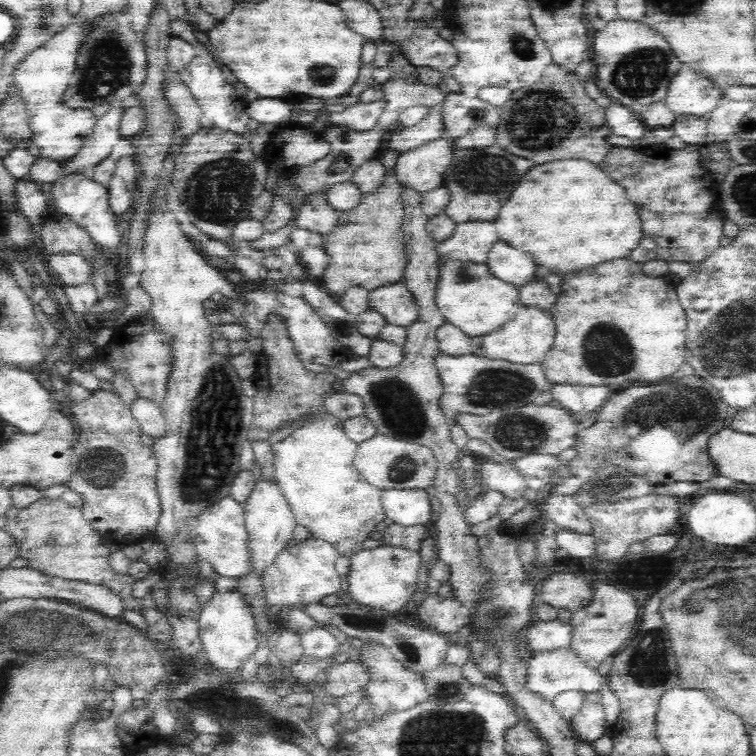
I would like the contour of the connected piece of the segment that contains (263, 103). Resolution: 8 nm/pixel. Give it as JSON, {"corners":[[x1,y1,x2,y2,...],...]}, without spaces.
{"corners":[[260,98,250,102,244,111,256,122,275,124,281,128,290,125,289,119,293,115,291,109,292,105,289,102,280,102,274,98]]}

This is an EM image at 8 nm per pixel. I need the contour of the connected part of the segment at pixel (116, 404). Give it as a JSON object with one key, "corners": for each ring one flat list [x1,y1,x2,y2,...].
{"corners":[[98,390,98,392,90,392,90,398,86,398,86,400,82,400,82,402,67,402,67,405,70,406,70,408,68,408,72,414,70,417,72,420,77,422,75,425,77,429,77,439,70,462,72,476,70,477,68,484,72,490,75,490,83,495,85,503,81,510,84,512,84,517,86,517,86,520,90,521,90,524,92,524,94,528,102,533,113,531,114,536,116,536,116,540,123,546,128,544,137,544,140,542,144,534,148,534,148,532,156,532,159,521,162,518,162,501,160,501,157,487,157,472,159,466,155,451,141,443,141,429,138,425,138,421,133,417,130,408,125,406,116,391,106,392,106,390]]}

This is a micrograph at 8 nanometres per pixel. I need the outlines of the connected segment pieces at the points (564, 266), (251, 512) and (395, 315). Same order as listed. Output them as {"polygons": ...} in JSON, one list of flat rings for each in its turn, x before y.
{"polygons":[[[566,158,530,168,530,172,518,180,508,202,502,204,499,212,496,222,493,221,498,240,528,252,538,266,559,274,602,264,618,256,629,256,644,237,640,215,634,204,624,196,624,188,614,184,614,180,610,180,596,164,588,160]],[[264,478,257,482,244,510,246,551,250,557,250,567,252,567,254,574,262,576,277,559,277,556,288,546,297,524,282,491,278,489,278,485,272,481,264,480]],[[390,284,370,292,370,308,380,313,388,324,406,327,418,316,413,294,404,284]]]}

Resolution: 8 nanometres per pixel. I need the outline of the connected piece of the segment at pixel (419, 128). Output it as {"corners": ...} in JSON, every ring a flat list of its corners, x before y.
{"corners":[[452,93,444,94,442,104,426,106,426,114,418,124,404,127,401,131,394,130,383,142,381,153,385,150,396,150,399,153,414,150,423,144,433,143,445,138,445,102]]}

